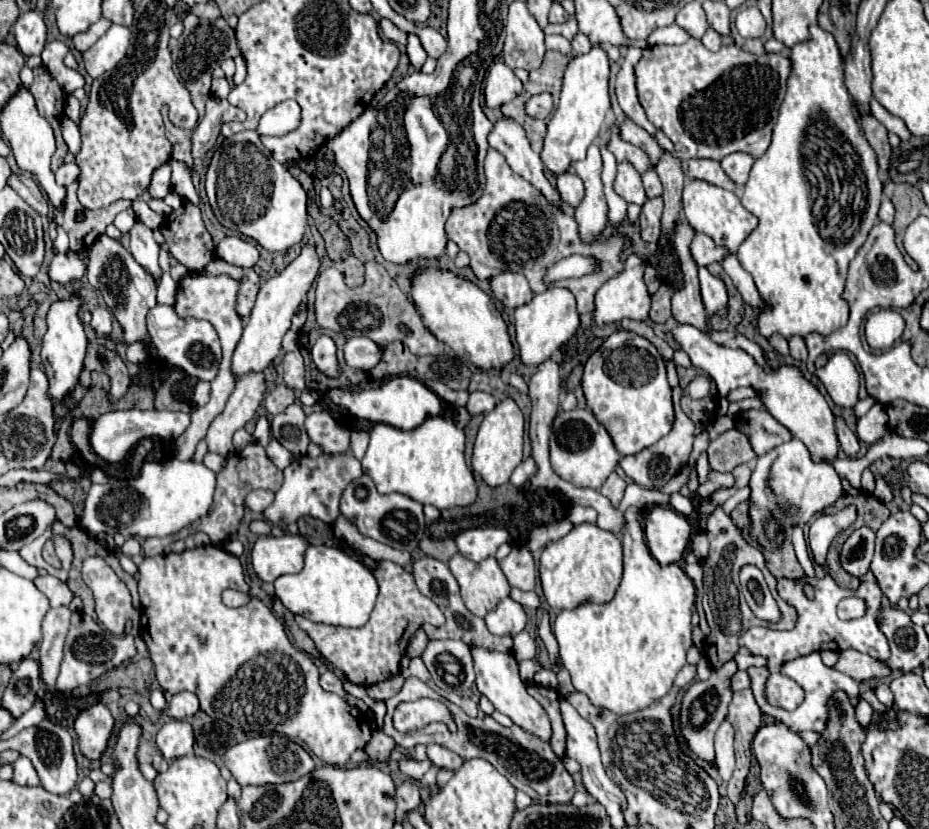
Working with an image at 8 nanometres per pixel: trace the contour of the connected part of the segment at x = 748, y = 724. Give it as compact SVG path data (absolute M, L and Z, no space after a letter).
M734 694L730 708L728 708L728 722L736 730L736 740L734 750L736 750L736 770L728 782L728 798L732 804L738 804L740 794L744 790L744 780L750 770L750 746L756 730L760 728L760 718L762 712L754 700L754 694Z

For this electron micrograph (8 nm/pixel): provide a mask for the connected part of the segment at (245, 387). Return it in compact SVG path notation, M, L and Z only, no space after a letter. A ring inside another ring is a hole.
M250 370L236 380L236 388L230 394L226 408L216 420L210 424L208 434L206 434L206 444L210 452L222 454L224 458L234 454L232 446L232 434L238 428L244 428L246 422L250 422L256 412L260 402L264 400L266 392L266 374Z

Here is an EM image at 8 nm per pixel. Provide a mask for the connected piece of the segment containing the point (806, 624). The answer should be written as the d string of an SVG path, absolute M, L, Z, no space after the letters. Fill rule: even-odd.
M830 576L818 580L806 578L806 582L810 582L816 590L814 600L808 600L802 592L802 582L796 580L778 580L778 594L782 600L786 600L790 606L796 608L798 612L798 622L792 630L772 630L766 626L756 626L750 628L746 632L740 634L740 646L746 646L752 654L762 654L768 658L768 664L784 664L788 662L788 658L798 658L816 650L846 650L846 648L854 648L860 652L866 652L874 658L880 660L888 660L890 648L888 642L884 638L884 634L880 634L878 630L878 610L880 610L880 600L882 600L882 590L878 588L876 582L860 582L858 590L844 590L840 586L834 584L834 580ZM846 596L856 596L862 598L866 602L866 614L858 620L848 620L842 622L840 618L836 618L836 606L842 598Z

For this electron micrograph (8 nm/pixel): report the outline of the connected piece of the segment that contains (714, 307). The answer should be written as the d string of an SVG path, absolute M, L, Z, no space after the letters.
M706 266L700 268L700 290L702 290L702 300L704 300L708 316L714 312L724 316L726 314L726 300L728 300L726 286L720 278L712 276Z

